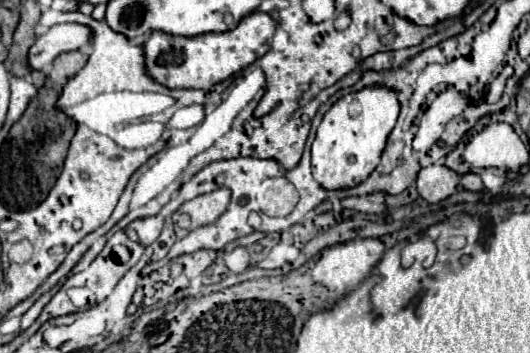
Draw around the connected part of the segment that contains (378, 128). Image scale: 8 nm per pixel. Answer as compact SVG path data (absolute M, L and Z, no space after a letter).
M388 86L362 88L346 94L332 104L324 114L316 138L312 142L312 174L326 190L350 188L370 176L380 164L380 154L386 146L400 112L400 100L396 90Z

